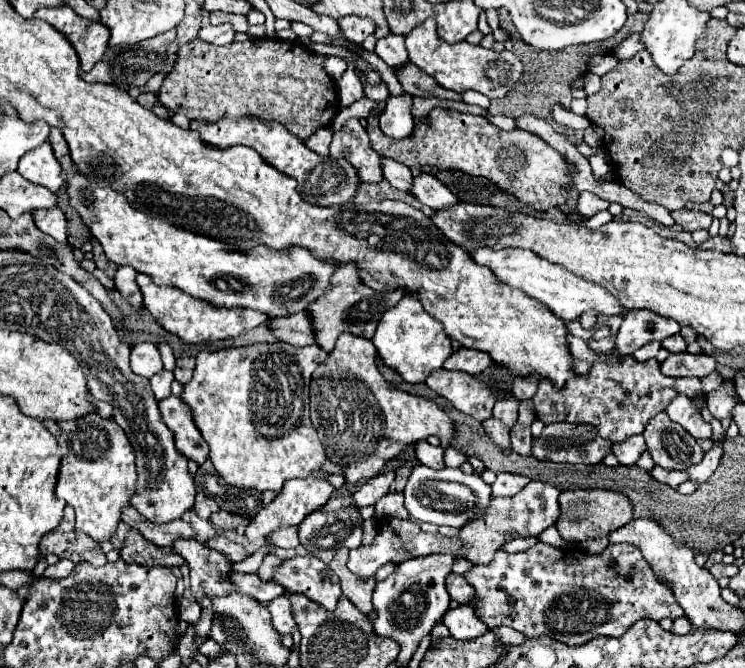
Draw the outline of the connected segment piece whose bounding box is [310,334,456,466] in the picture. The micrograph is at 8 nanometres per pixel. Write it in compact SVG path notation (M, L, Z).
M340 334L326 362L314 370L310 380L310 412L326 458L340 466L362 462L362 458L388 462L406 446L428 436L436 436L442 446L450 446L456 438L454 422L448 414L436 402L406 394L386 382L376 368L374 344L354 334Z

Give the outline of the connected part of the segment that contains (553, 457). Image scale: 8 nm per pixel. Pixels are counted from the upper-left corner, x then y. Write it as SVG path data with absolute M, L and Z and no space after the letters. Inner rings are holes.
M568 422L548 424L542 434L532 442L532 456L538 460L566 462L566 464L598 464L612 450L612 442L602 440L596 428L592 426L570 426Z

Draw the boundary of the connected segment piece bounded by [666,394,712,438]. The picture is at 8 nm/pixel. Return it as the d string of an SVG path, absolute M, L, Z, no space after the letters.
M682 394L676 396L666 406L666 414L668 414L668 418L672 418L672 422L678 422L694 438L710 438L712 436L712 426L702 420L702 416L694 410L692 400Z

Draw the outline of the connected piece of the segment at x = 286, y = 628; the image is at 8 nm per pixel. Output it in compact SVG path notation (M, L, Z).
M286 596L282 598L274 598L274 602L268 602L268 612L272 616L272 626L274 630L278 630L280 634L290 634L292 628L296 626L294 618L292 618L292 610L290 610L290 602Z

